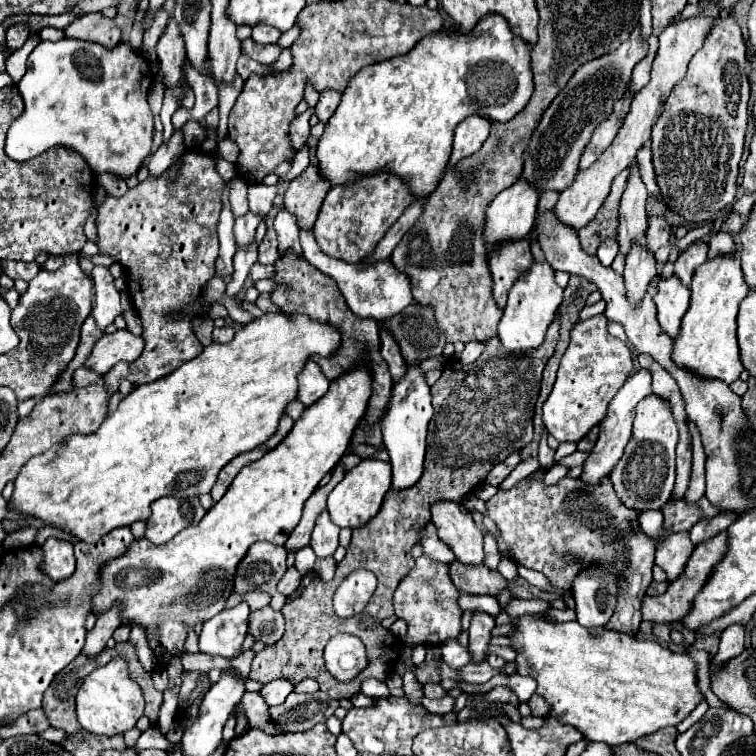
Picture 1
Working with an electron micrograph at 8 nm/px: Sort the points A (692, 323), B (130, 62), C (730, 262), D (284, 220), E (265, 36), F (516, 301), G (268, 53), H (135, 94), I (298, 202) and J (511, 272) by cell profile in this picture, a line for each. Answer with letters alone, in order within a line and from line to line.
A C
B H
D
E
F
G
I
J

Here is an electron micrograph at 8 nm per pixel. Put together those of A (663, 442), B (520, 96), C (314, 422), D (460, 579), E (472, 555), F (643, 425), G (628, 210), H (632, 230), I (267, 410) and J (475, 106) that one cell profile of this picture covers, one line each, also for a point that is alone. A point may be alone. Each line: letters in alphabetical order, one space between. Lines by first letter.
A F
B J
C
D
E
G H
I

